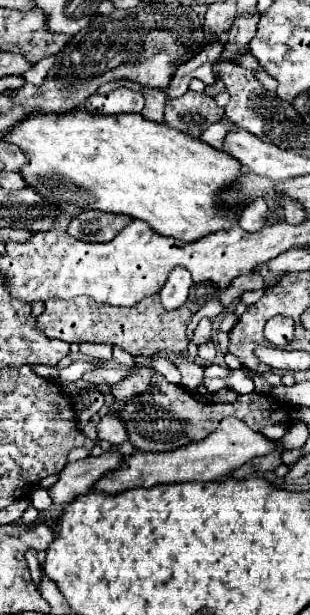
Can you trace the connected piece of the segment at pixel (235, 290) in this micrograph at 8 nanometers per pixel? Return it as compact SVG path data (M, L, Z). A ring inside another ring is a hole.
M252 271L252 273L248 273L248 275L236 277L236 281L232 281L232 285L230 285L228 289L224 289L224 293L214 287L214 297L212 297L212 299L220 299L222 305L228 307L228 305L230 305L232 301L236 301L244 291L254 291L254 289L264 289L264 281L262 281L262 277L260 277L256 271Z

